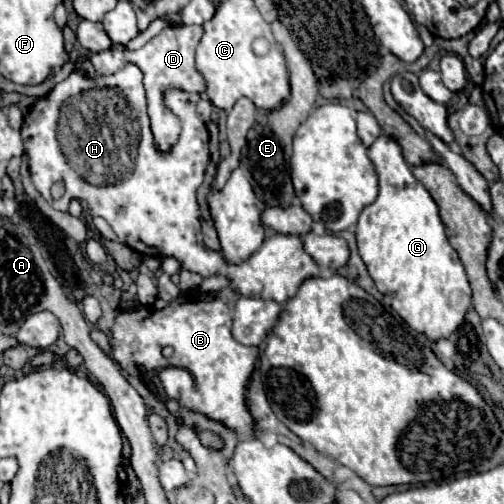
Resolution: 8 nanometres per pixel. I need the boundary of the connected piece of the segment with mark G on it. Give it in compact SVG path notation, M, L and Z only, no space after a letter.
M379 135L375 143L367 149L367 155L373 161L379 175L379 195L359 215L357 231L355 231L359 255L365 261L367 271L373 277L377 289L391 299L391 307L415 331L425 333L433 341L441 337L449 337L463 323L465 313L471 307L471 287L467 283L465 267L445 235L445 225L439 217L439 207L429 195L429 191L423 187L423 183L419 183L413 177L411 167L407 165L401 147L393 137Z

